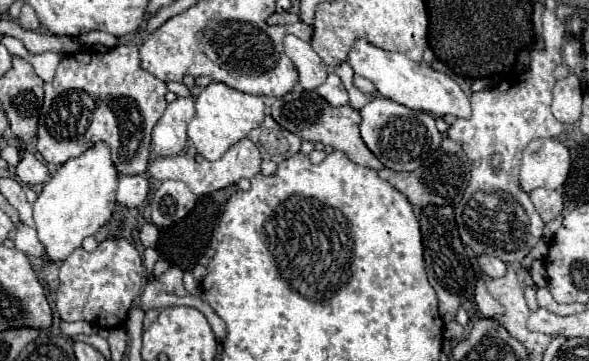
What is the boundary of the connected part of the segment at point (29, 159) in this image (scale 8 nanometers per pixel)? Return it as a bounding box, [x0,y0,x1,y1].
[16,148,50,186]

